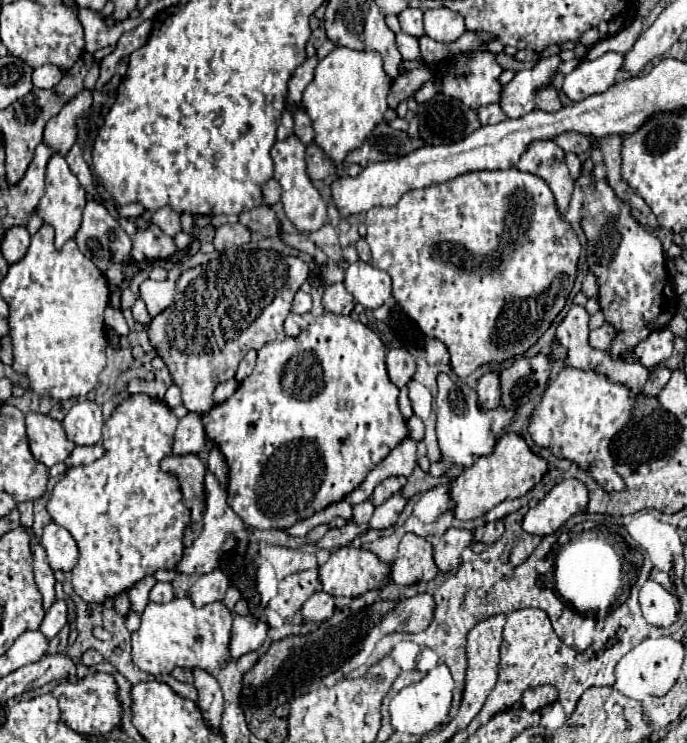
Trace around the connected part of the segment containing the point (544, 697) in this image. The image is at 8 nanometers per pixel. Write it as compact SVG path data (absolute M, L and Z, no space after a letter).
M542 685L542 687L534 687L534 689L528 689L524 691L522 695L522 707L530 713L534 711L540 711L542 707L554 703L558 699L558 693L552 685Z

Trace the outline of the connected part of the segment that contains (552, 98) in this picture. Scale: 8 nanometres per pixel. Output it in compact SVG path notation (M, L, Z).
M550 85L544 87L544 89L540 89L540 91L536 93L534 101L536 101L536 107L538 107L538 109L548 111L548 113L558 111L558 109L562 107L562 103L560 103L560 99L558 99L558 91L556 91L554 87L550 87Z

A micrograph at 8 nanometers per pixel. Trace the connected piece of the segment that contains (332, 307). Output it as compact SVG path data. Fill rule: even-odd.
M334 283L324 291L322 305L324 305L324 311L336 313L336 315L350 315L350 311L354 309L354 297L346 291L344 283Z

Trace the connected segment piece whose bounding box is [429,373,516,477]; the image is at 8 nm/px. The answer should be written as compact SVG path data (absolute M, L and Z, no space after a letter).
M440 373L438 397L436 397L436 415L438 415L436 433L442 449L442 460L431 463L429 473L434 477L440 477L448 471L452 463L470 467L478 457L490 455L504 429L514 421L514 413L516 409L506 409L506 407L496 407L490 411L480 409L478 395L472 387L468 387L462 381L452 381L446 373Z

